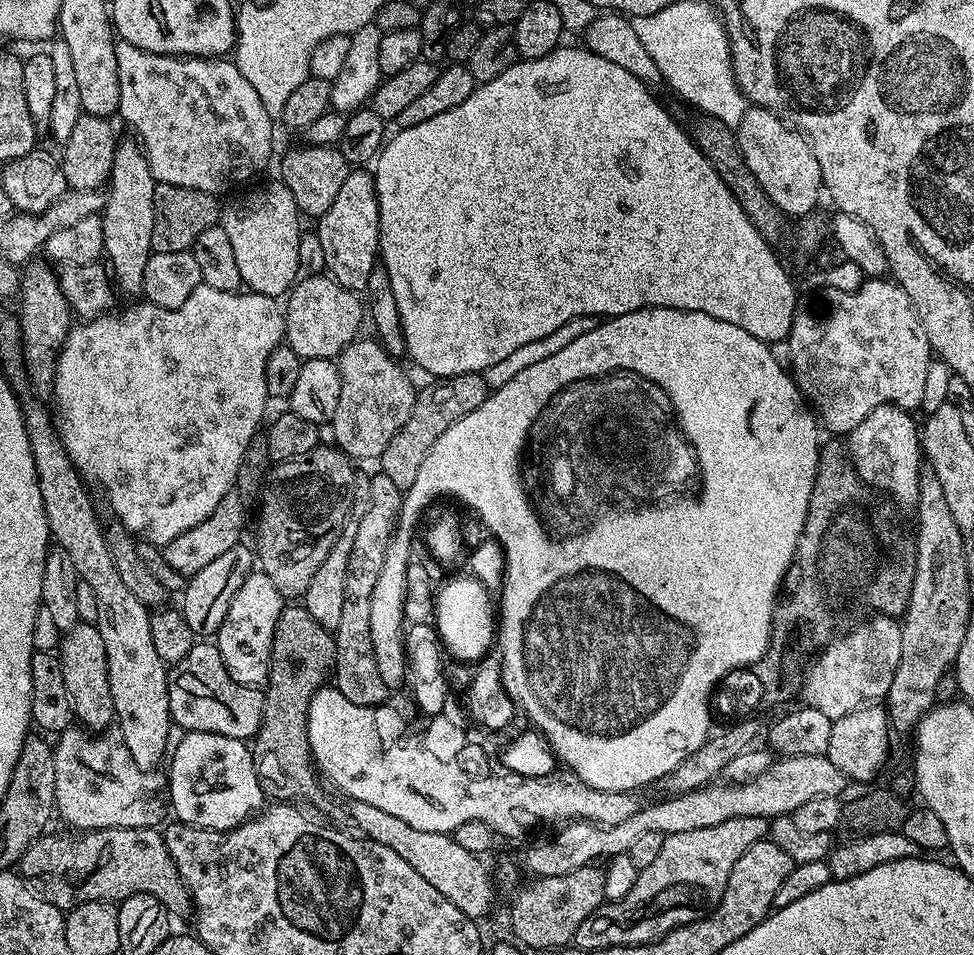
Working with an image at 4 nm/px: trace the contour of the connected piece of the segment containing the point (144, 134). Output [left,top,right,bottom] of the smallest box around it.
[116,44,274,194]

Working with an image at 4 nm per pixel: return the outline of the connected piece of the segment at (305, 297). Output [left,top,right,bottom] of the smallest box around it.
[284,275,362,360]

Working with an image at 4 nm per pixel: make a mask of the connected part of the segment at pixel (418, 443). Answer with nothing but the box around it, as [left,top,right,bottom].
[378,374,466,490]

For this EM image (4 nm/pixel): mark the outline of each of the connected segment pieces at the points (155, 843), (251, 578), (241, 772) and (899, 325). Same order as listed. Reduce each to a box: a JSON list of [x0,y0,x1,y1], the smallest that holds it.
[[18,828,193,916],[214,570,285,686],[166,732,266,832],[788,278,934,434]]

